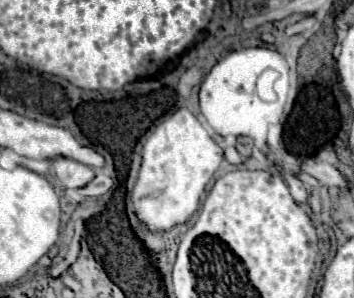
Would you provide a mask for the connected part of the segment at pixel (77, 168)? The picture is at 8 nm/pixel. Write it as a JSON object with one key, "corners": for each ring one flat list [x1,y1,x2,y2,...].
{"corners":[[53,159,53,169,57,175,57,181,63,189,81,189,85,187,89,181,95,179,95,173,91,167,73,161,73,159]]}

